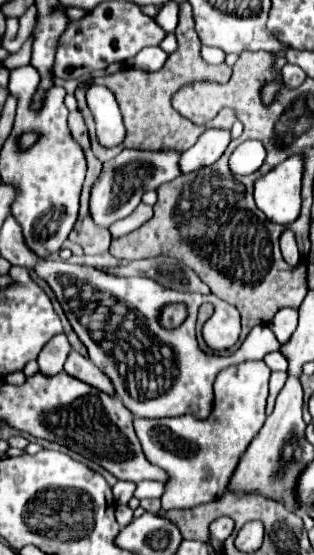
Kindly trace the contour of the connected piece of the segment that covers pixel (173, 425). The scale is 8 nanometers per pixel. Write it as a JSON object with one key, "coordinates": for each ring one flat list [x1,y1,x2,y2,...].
{"coordinates":[[262,360,254,362,242,362,238,366,228,366,216,376,214,389,213,409,206,420,198,420,194,416,178,416,178,418,160,418,160,420,146,420,146,418,134,418,134,432,142,444,142,452,150,464,162,468,168,474,168,482,164,484,162,494,162,508,194,508,198,504,212,502,220,498,226,492,228,480,240,460,240,456,246,452,252,438,260,432,266,414,266,396,268,396,268,378,270,368]]}

